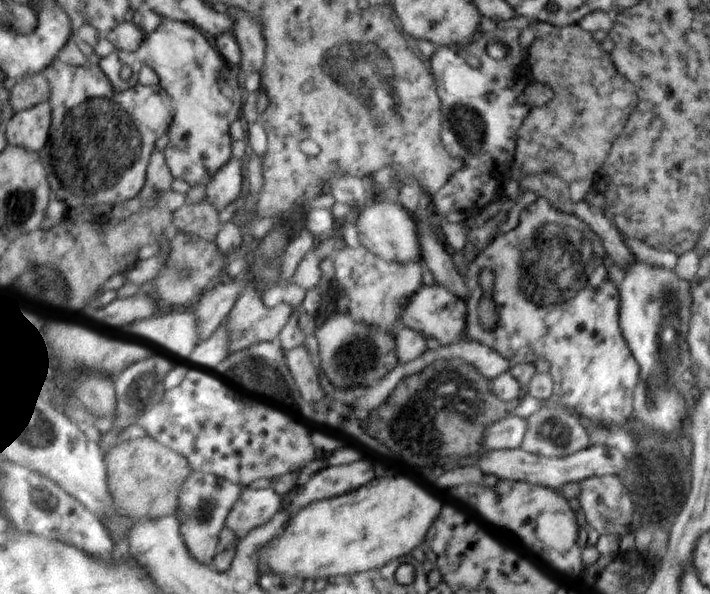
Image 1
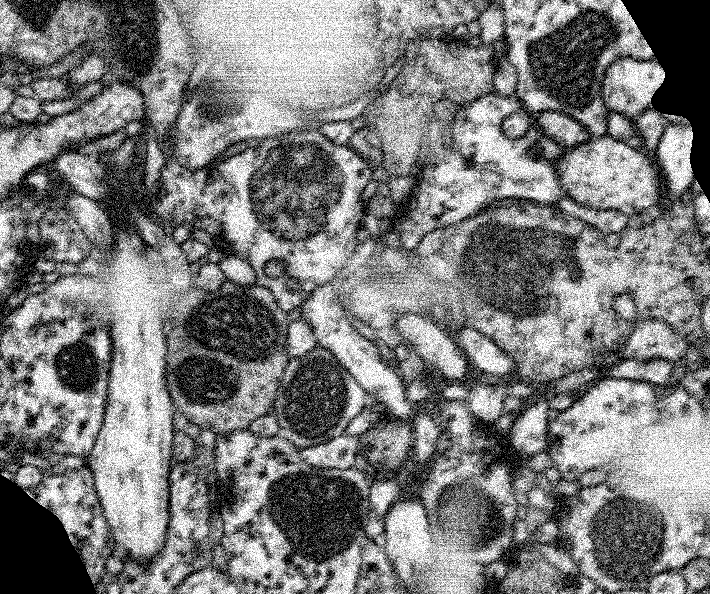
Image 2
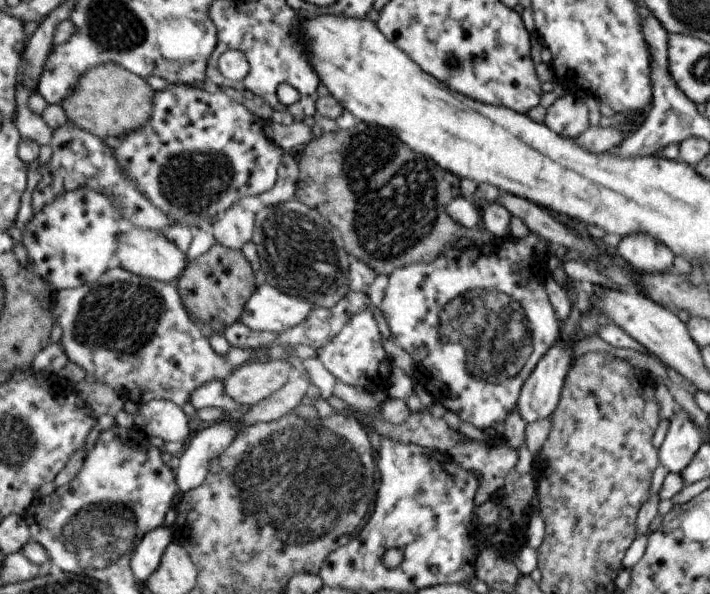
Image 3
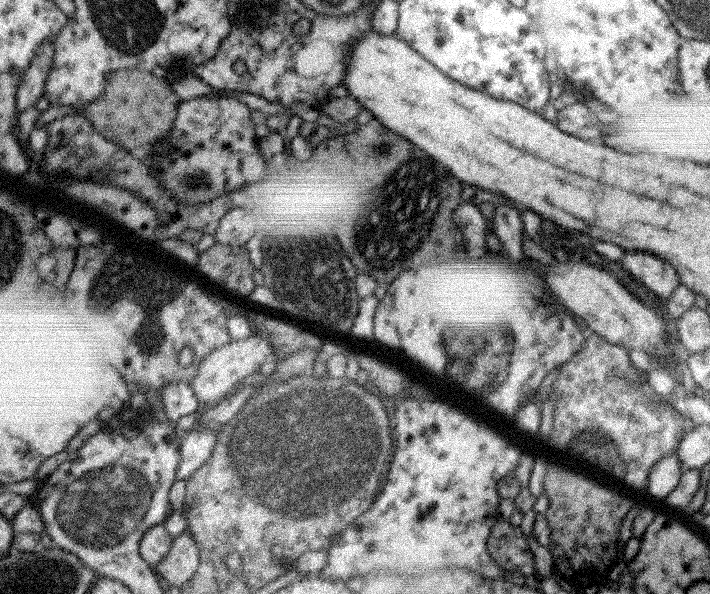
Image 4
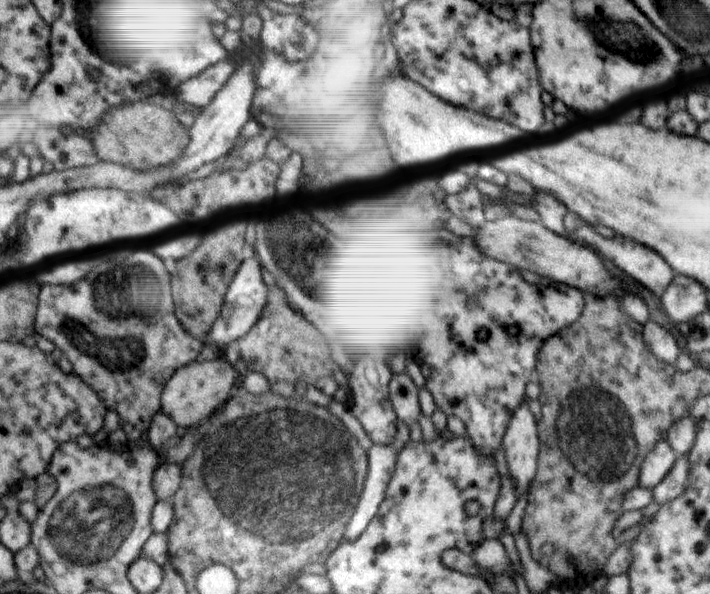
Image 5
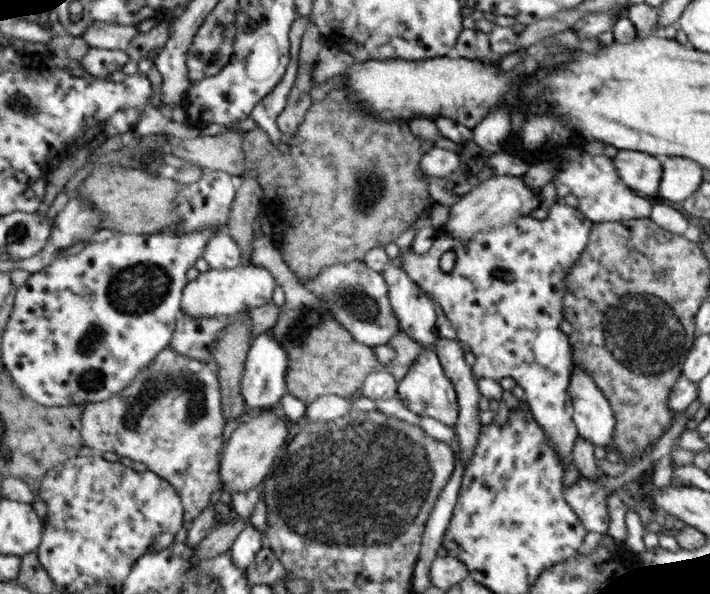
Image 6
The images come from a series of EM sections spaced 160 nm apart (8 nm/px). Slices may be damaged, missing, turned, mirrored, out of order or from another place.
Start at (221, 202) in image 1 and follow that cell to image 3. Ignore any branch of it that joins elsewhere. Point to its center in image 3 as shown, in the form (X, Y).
(162, 418)

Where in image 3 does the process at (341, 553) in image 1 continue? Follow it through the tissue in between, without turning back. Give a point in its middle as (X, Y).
(378, 83)

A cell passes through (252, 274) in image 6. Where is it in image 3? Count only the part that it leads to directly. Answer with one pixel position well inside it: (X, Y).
(148, 253)

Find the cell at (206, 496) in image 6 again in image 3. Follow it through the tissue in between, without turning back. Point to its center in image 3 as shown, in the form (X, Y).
(133, 333)

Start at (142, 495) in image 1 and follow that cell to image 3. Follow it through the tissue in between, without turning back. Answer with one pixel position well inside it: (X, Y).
(110, 101)

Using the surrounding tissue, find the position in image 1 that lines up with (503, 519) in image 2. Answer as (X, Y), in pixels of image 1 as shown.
(159, 245)

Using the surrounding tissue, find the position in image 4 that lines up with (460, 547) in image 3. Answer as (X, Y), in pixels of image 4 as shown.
(475, 513)

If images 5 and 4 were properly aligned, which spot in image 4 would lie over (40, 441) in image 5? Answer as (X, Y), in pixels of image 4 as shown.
(55, 427)

